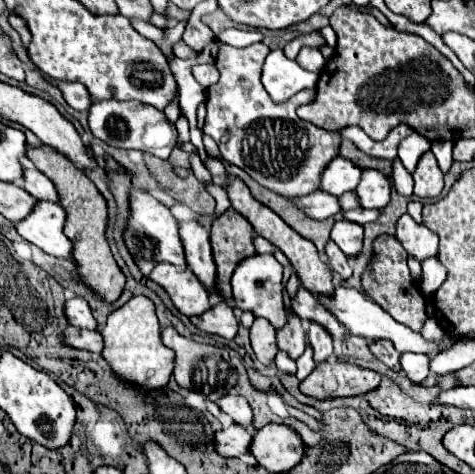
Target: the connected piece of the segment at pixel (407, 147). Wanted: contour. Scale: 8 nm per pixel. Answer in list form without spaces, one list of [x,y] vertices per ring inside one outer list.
[[[413,132],[411,136],[407,136],[401,146],[399,146],[399,160],[401,164],[407,168],[409,174],[415,172],[415,166],[419,162],[419,158],[423,156],[425,150],[431,148],[429,140],[423,140],[423,136],[419,136],[417,132]]]

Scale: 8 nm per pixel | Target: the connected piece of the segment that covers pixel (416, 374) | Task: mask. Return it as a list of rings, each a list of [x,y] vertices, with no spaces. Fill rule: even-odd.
[[[403,354],[401,356],[401,370],[413,384],[421,384],[429,376],[429,356],[423,354]]]

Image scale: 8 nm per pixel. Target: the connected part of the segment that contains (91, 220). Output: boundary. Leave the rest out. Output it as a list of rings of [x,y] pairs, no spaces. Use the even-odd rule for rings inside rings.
[[[49,146],[31,148],[27,152],[27,156],[33,160],[33,164],[39,168],[39,172],[49,176],[49,180],[55,184],[55,188],[59,192],[59,204],[67,212],[67,224],[65,224],[63,232],[73,242],[71,260],[77,264],[81,282],[87,284],[99,298],[113,304],[123,292],[125,276],[119,270],[119,266],[115,264],[109,244],[105,240],[105,220],[107,220],[105,198],[99,194],[95,184],[79,168],[73,166],[73,162],[67,156],[55,152],[53,148],[49,148]]]

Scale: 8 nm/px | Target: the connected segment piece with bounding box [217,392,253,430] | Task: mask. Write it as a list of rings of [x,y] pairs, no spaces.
[[[229,392],[229,396],[223,396],[223,400],[217,400],[217,406],[229,414],[233,418],[235,424],[251,430],[251,406],[247,404],[247,400],[243,400],[243,396]]]

